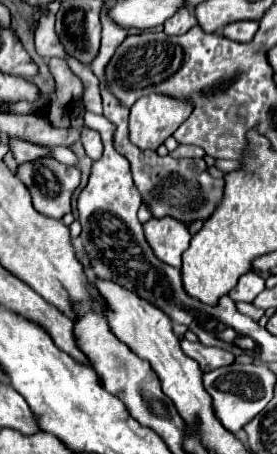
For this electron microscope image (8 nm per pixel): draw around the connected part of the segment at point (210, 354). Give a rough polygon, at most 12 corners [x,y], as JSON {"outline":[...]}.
{"outline":[[181,339],[181,349],[203,373],[233,363],[233,355]]}

